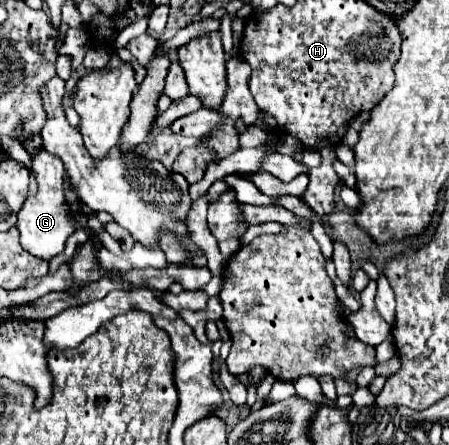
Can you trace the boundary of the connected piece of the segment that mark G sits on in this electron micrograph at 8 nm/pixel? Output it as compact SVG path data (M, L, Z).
M40 151L32 159L34 177L38 181L38 193L36 197L28 197L18 213L18 231L20 231L20 245L34 257L40 257L44 261L50 261L52 257L60 255L64 251L66 239L76 231L76 219L72 211L66 207L64 201L64 167L62 161L48 151Z

